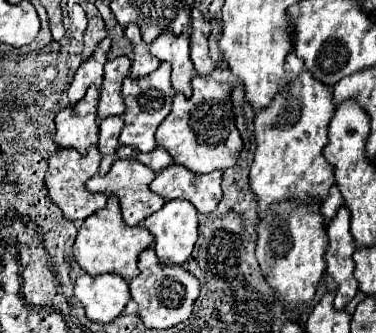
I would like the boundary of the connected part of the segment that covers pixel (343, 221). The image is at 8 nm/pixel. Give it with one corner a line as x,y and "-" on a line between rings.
345,205
339,207
335,217
327,223
329,235
329,251
325,255
327,269
325,269
325,283
329,291
335,291
335,307
343,309
357,293
359,285
353,277
355,271
355,243
349,231
351,213

